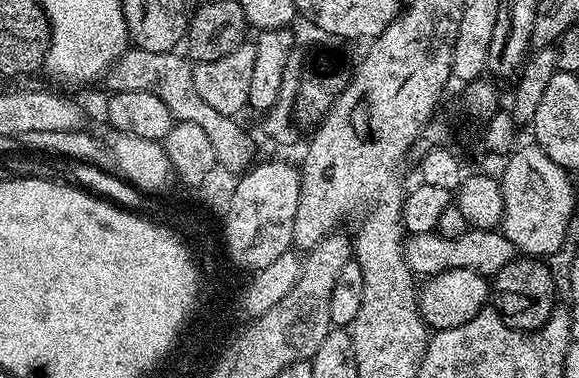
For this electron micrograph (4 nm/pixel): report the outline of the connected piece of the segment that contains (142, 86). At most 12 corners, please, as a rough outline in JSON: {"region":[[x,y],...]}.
{"region":[[131,47],[107,74],[113,93],[151,91],[196,123],[222,170],[254,164],[252,139],[203,103],[175,51]]}

